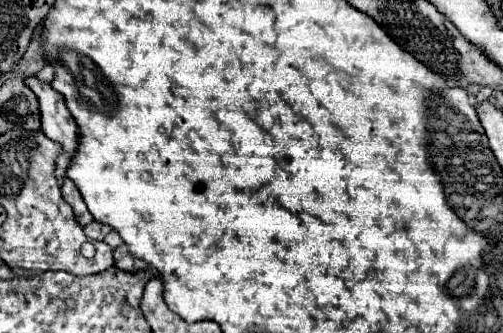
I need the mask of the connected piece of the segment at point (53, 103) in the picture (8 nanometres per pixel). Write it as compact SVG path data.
M25 77L23 81L25 81L25 85L31 87L31 91L39 99L43 133L51 141L57 141L61 145L61 153L55 161L57 163L55 175L57 175L59 185L63 185L67 163L71 161L75 147L77 147L77 125L75 125L71 113L67 113L63 97L59 93L55 93L49 83L41 83L37 77Z

